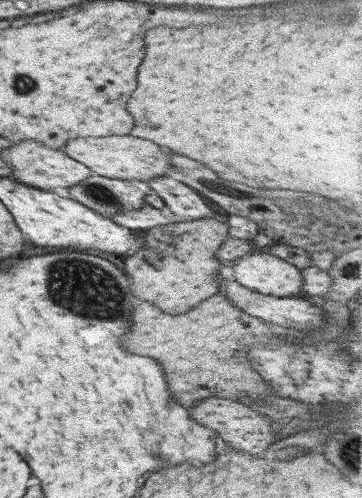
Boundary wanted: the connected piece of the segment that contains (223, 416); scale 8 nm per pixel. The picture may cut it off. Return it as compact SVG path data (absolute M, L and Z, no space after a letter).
M205 398L191 408L189 418L205 428L211 428L216 436L223 438L224 442L235 450L257 454L257 452L263 452L273 442L273 432L271 432L273 422L261 416L251 406L245 406L239 402L231 402L225 398Z

